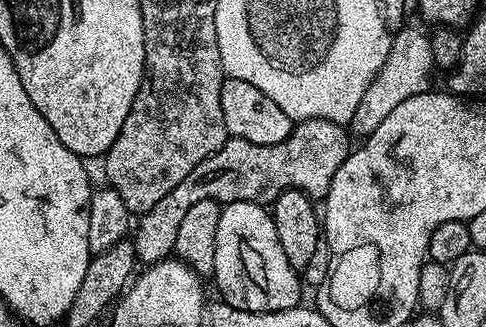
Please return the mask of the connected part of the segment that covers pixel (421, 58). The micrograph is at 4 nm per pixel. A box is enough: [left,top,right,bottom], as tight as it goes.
[348,25,435,139]

